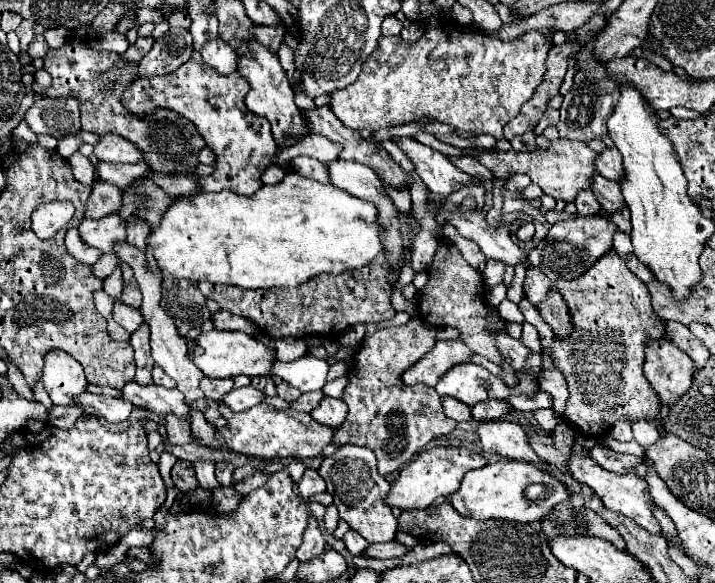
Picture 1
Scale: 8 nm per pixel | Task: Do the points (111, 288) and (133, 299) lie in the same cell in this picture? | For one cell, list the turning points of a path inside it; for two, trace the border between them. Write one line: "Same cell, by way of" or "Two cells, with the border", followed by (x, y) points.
Two cells, with the border (119, 265), (121, 267), (122, 277), (124, 280), (124, 290), (122, 296), (120, 297), (120, 301)

